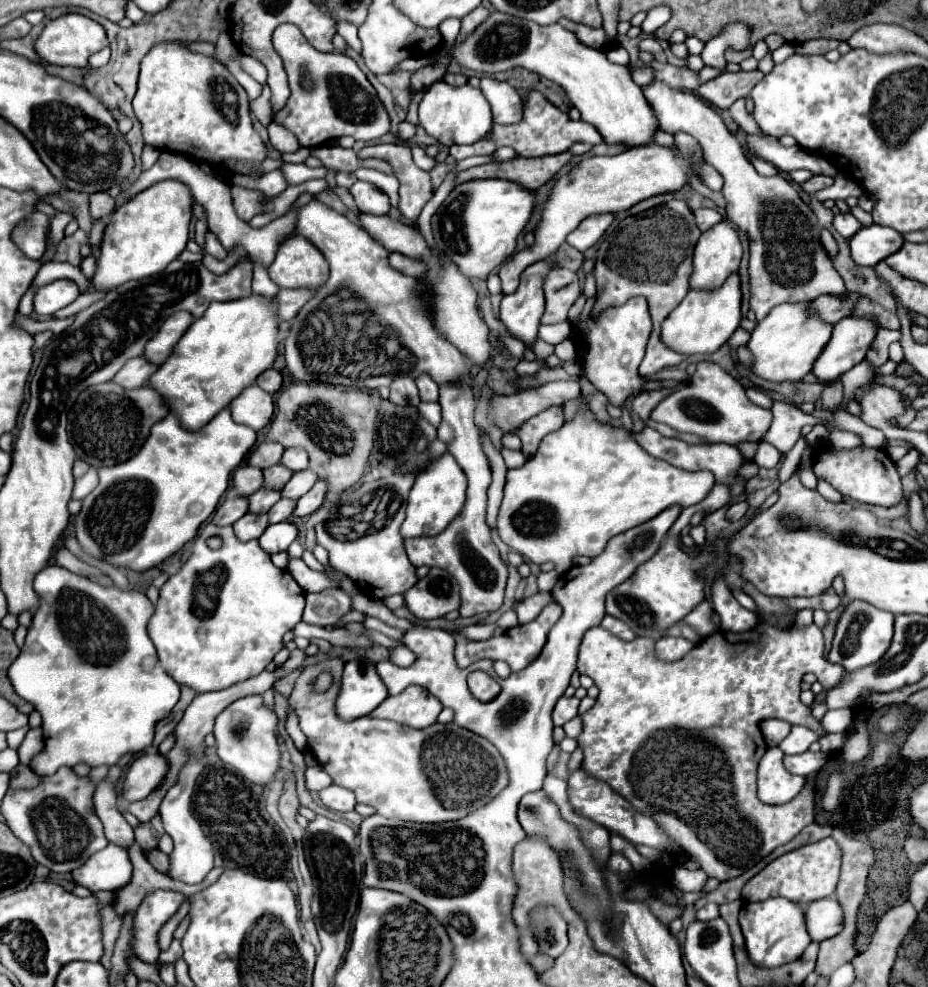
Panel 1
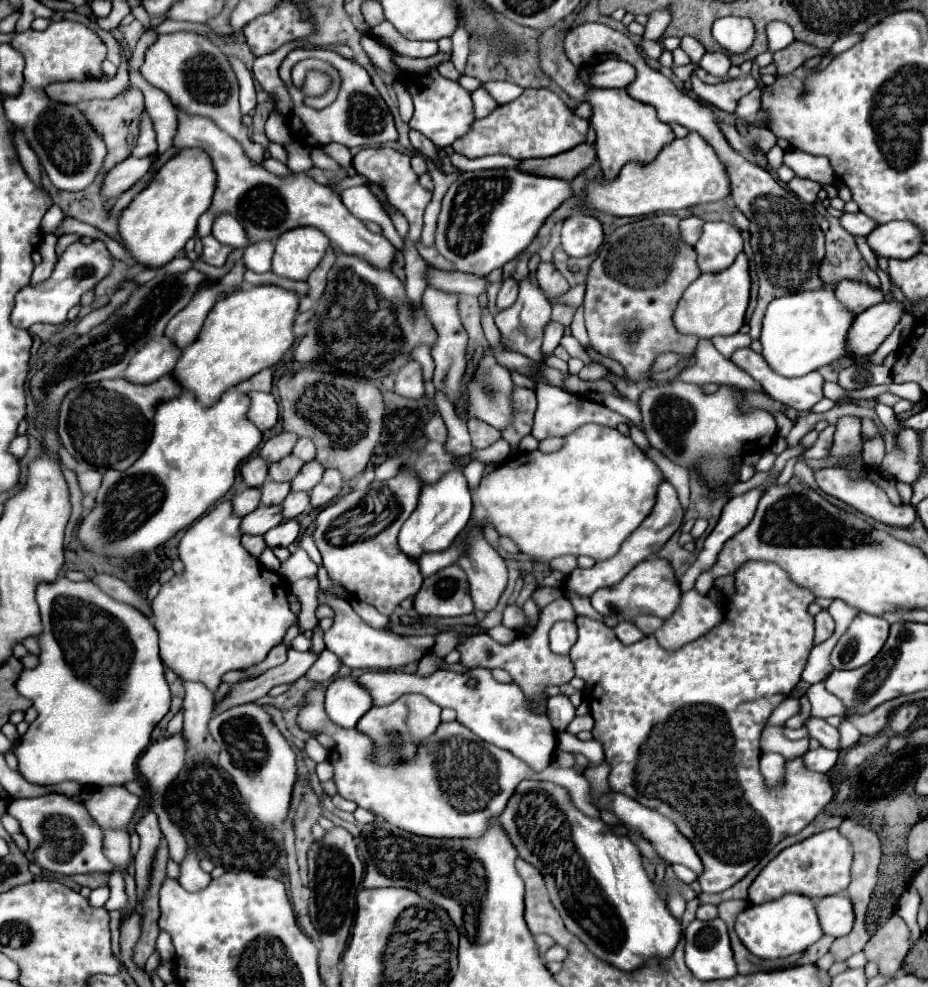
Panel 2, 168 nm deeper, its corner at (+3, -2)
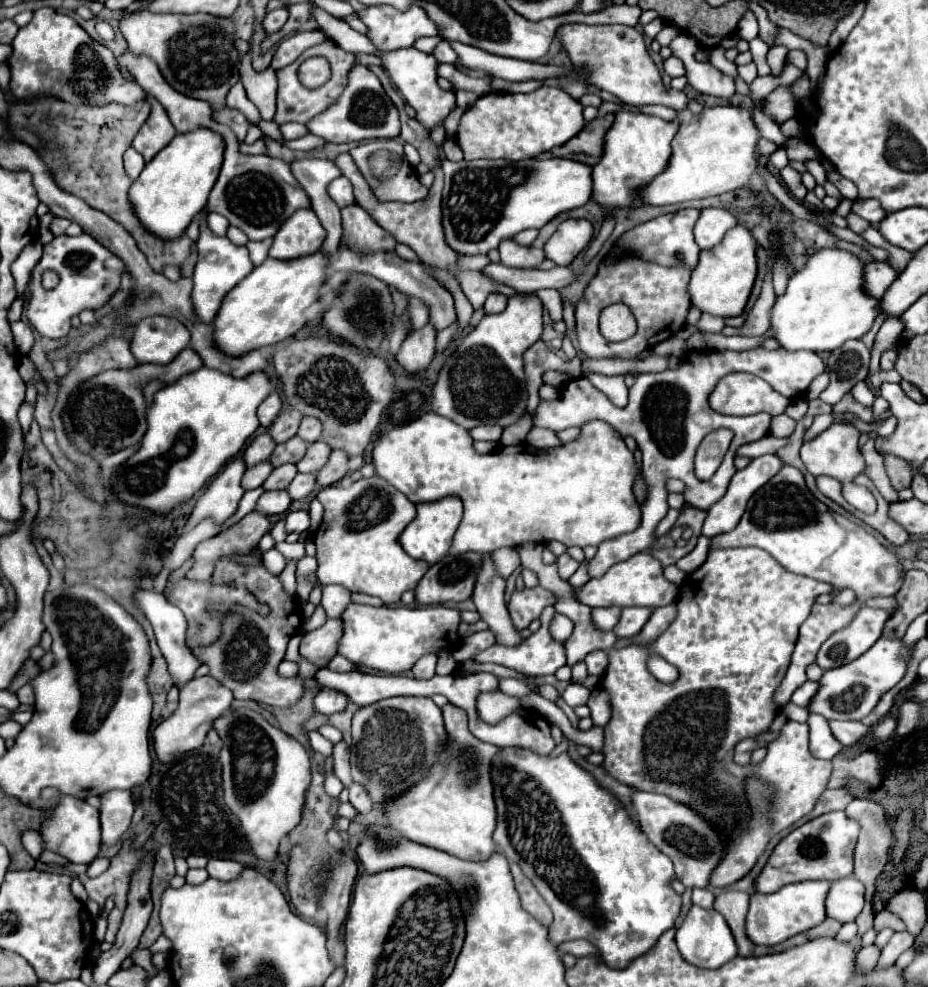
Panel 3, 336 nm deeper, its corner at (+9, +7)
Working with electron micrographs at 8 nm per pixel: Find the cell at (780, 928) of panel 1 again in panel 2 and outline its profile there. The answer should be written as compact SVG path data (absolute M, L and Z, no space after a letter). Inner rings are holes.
M788 893L776 901L750 905L746 911L738 915L736 933L740 941L746 945L746 949L760 959L780 959L780 957L800 953L824 935L814 903L816 901L806 895Z

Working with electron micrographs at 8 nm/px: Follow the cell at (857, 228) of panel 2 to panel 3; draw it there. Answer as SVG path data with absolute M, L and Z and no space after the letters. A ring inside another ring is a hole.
M854 200L852 214L858 214L860 218L868 220L870 224L878 224L886 216L882 206L878 206L878 202L874 202L874 200Z

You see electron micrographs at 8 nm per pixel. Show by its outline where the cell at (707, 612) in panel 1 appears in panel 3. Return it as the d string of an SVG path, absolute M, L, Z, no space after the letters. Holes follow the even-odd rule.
M784 464L780 468L780 472L770 478L748 502L746 514L742 516L742 522L726 534L718 534L710 540L710 548L718 550L718 548L738 548L738 546L758 546L766 552L770 552L774 556L774 560L778 560L786 570L794 572L794 574L802 574L802 576L810 576L814 580L826 582L830 586L834 586L836 590L844 590L844 588L852 588L856 592L858 602L866 602L872 596L894 596L896 590L902 586L904 582L904 566L898 560L896 552L890 550L888 546L884 546L876 536L872 536L864 526L850 522L848 518L832 512L824 502L820 502L808 488L804 482L804 476L798 468Z

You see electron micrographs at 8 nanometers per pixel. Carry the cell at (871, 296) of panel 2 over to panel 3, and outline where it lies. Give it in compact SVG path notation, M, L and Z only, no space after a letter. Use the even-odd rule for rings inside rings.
M878 260L868 262L862 272L866 296L880 300L884 290L890 286L890 282L894 282L894 276L898 276L898 272L890 268L886 262L878 262Z

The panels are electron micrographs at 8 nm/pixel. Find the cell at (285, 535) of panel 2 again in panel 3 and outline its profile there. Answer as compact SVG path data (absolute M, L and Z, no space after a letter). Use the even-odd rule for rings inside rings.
M290 512L290 514L286 514L286 518L284 518L284 522L286 522L286 532L304 532L306 528L308 528L308 524L310 524L310 518L308 518L308 512Z

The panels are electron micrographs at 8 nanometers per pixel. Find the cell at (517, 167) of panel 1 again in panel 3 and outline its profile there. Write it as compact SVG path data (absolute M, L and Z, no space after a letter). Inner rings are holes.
M612 114L598 116L592 122L588 122L582 128L582 132L578 132L578 136L570 138L566 144L558 148L552 148L550 154L554 158L568 158L586 166L594 166L600 160L602 138L610 128L610 124L612 124Z

